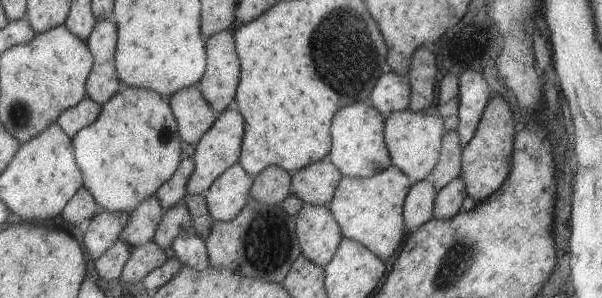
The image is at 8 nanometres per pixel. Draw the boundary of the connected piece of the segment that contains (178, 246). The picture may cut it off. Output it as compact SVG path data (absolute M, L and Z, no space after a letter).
M193 231L176 236L170 247L174 252L173 256L194 271L202 271L210 266L204 239Z

